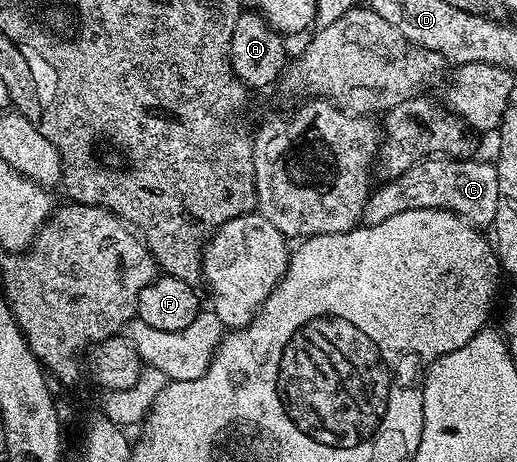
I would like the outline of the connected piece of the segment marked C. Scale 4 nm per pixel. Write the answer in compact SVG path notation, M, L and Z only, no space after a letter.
M426 157L415 163L403 175L388 178L370 192L365 212L364 224L383 223L391 215L408 209L449 209L458 217L465 218L470 225L478 227L492 226L499 211L499 175L492 160L455 159L454 157Z

